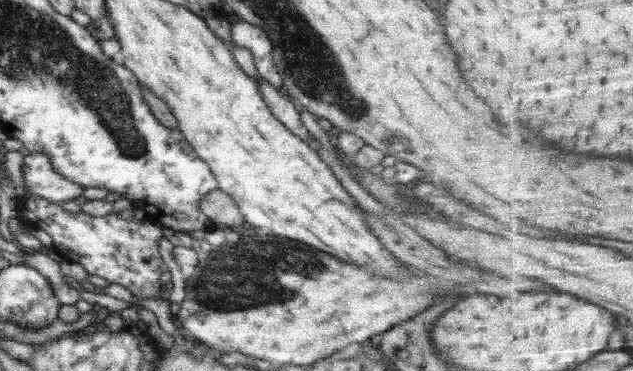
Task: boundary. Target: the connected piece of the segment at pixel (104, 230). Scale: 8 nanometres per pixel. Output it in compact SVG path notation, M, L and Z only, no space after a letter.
M28 187L25 190L26 197L19 200L17 214L20 214L20 220L27 230L45 230L52 237L54 249L69 262L81 264L88 275L120 284L140 301L160 297L160 275L164 270L164 262L158 251L158 242L166 233L162 225L150 220L124 220L113 212L106 217L90 216L82 210L70 212L59 203L30 193Z

